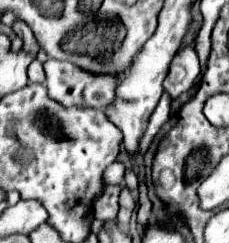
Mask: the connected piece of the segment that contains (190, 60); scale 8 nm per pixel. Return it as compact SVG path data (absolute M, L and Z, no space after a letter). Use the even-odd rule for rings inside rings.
M190 44L174 56L170 72L164 80L164 88L170 92L172 98L178 98L180 94L188 92L194 86L198 70L200 70L198 56L194 52L194 44Z

